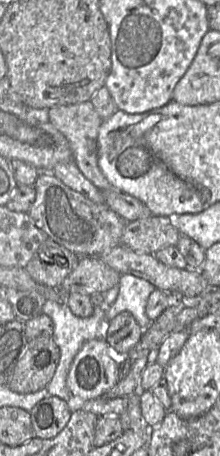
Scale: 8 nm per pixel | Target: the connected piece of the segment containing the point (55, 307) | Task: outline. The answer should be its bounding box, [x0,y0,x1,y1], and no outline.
[42,300,110,403]

